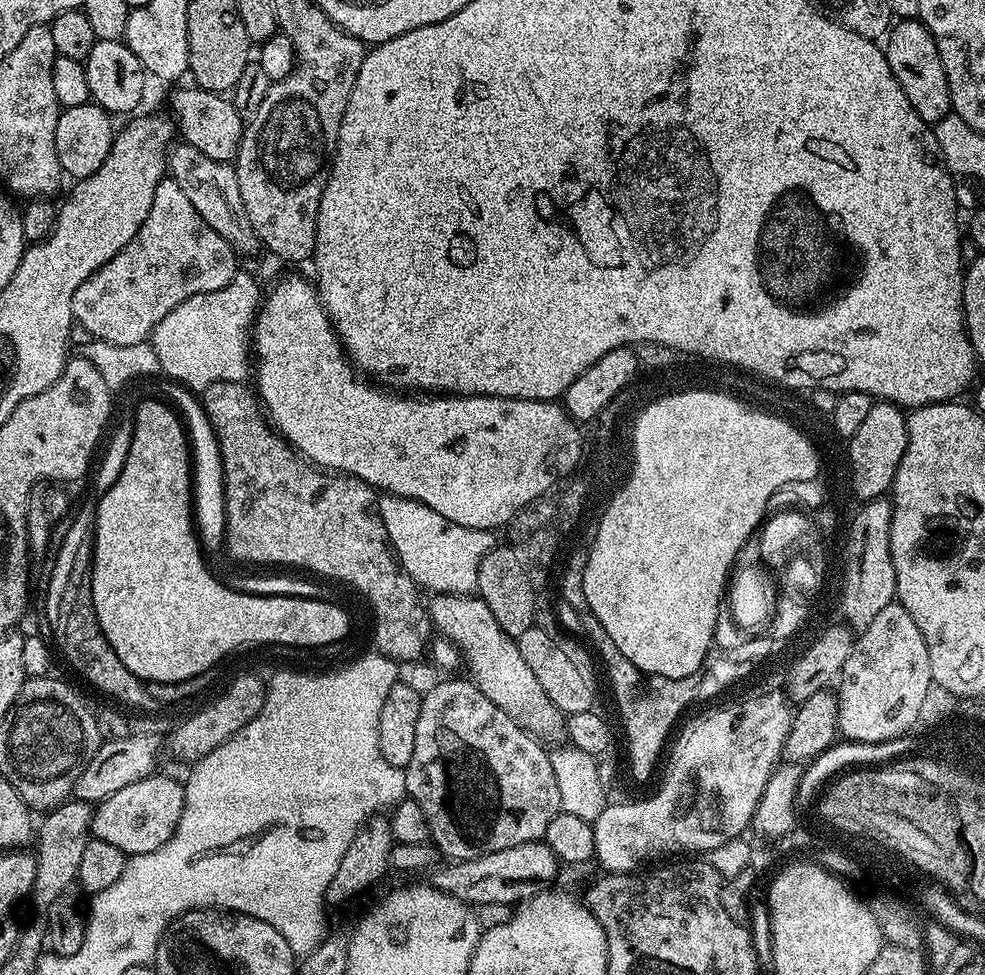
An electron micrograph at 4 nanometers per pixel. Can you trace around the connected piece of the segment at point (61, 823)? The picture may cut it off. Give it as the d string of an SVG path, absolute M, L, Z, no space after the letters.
M69 798L51 809L41 824L39 821L38 839L34 844L36 877L30 893L30 901L32 900L34 907L51 909L63 897L60 895L71 884L77 883L78 862L82 860L82 850L86 850L90 839L93 811L93 805L89 801Z

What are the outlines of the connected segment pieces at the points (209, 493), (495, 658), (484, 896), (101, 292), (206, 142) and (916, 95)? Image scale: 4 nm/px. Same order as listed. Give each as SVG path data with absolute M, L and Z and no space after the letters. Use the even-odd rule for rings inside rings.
M144 376L132 378L123 384L118 390L118 394L119 401L121 398L129 406L159 396L167 399L172 398L171 403L177 408L186 423L189 437L193 473L193 523L197 539L205 553L211 554L211 552L216 552L219 549L221 551L225 545L224 471L222 470L221 450L217 444L216 432L213 430L212 423L209 422L208 415L205 414L201 399L193 391L179 384L177 380L167 376L154 379Z
M449 592L436 594L427 601L426 607L431 623L441 637L452 641L460 652L463 663L468 664L472 683L498 706L514 722L518 722L520 728L532 733L537 738L545 741L552 740L556 735L563 733L566 728L565 713L559 712L546 698L542 691L542 685L530 666L522 658L522 650L518 650L515 639L503 632L490 607L476 594L467 596L455 596Z
M543 841L522 843L509 849L498 850L492 854L479 856L470 860L444 862L431 869L430 883L440 892L450 894L463 900L469 906L490 903L506 903L511 906L535 896L539 884L548 886L558 876L558 861L554 853Z
M171 178L160 181L155 192L150 212L142 222L138 234L108 264L103 264L95 274L86 278L72 299L72 319L89 333L89 337L105 340L114 346L134 346L145 343L151 337L152 329L184 299L206 291L219 290L238 275L236 269L238 253L219 236L210 225L194 210L190 198L182 191L182 186Z
M189 86L180 88L172 96L172 112L175 127L182 135L183 143L194 146L206 154L206 158L235 161L246 127L245 117L238 114L231 99L219 92ZM176 115L176 116L175 116Z
M900 18L889 27L883 41L884 57L898 78L898 86L902 86L902 94L910 98L910 106L929 126L952 112L950 86L946 82L946 70L942 70L942 58L938 54L938 46L934 42L934 34L919 18Z

